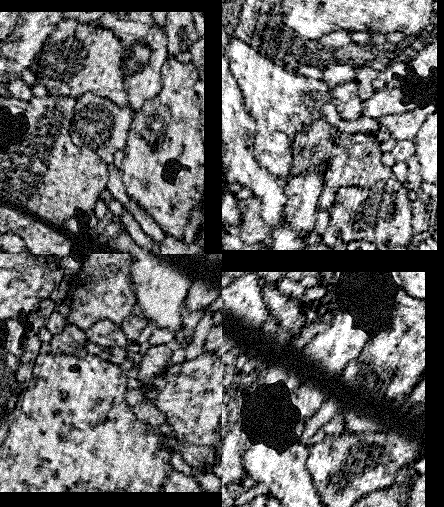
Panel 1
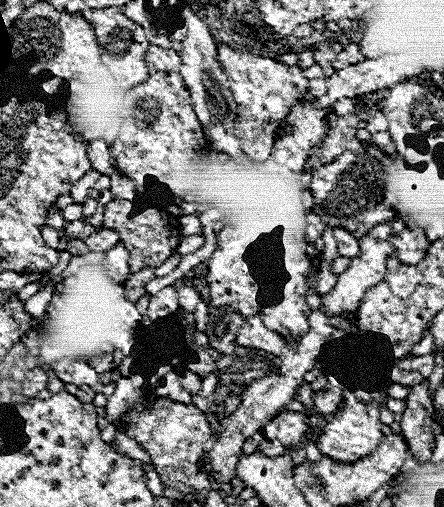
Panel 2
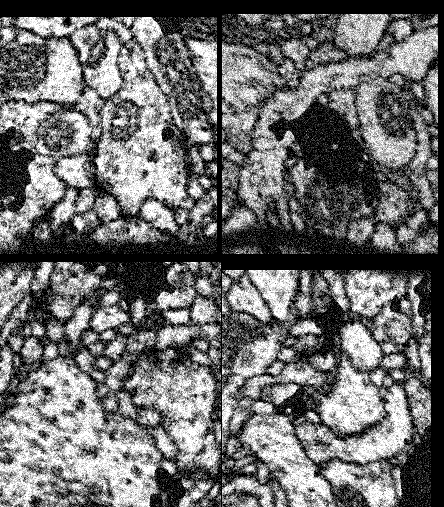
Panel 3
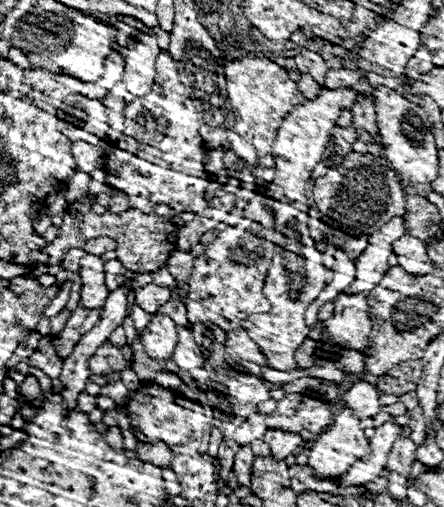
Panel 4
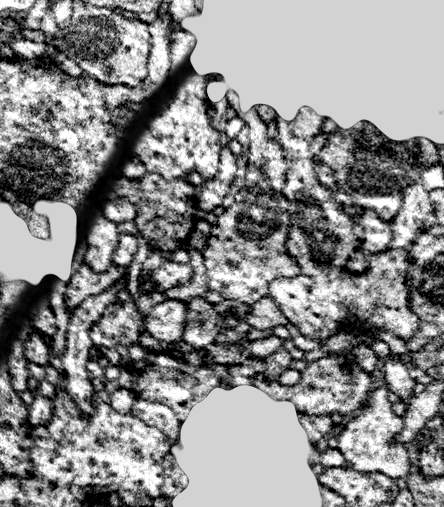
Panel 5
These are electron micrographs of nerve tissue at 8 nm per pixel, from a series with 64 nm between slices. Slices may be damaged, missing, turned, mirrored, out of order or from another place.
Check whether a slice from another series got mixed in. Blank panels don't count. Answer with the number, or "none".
none

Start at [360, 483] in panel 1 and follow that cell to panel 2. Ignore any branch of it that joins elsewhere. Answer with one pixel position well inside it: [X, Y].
[325, 484]

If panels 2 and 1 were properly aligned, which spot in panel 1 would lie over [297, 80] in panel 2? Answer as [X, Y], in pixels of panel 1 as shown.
[324, 95]

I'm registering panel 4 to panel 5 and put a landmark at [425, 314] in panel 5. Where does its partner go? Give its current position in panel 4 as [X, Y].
[393, 343]

